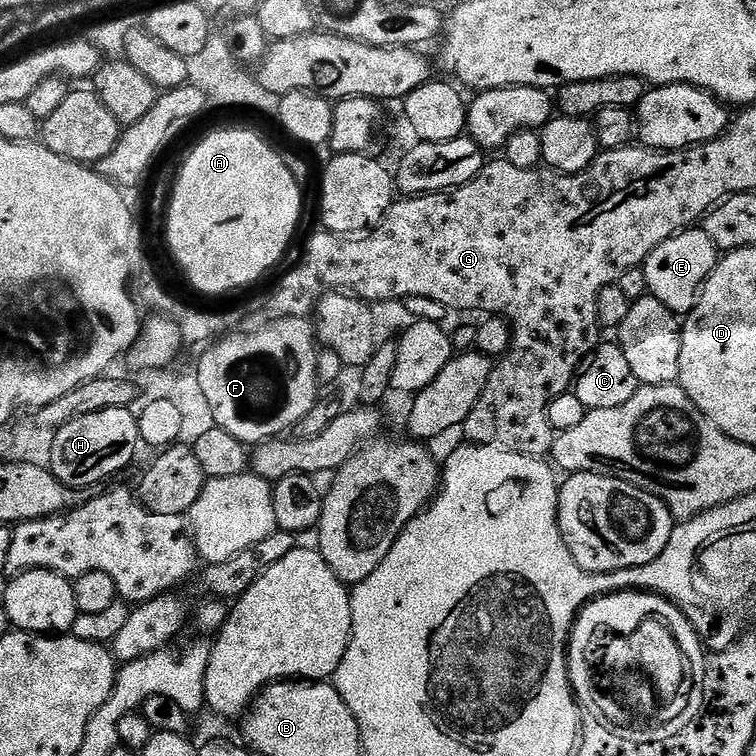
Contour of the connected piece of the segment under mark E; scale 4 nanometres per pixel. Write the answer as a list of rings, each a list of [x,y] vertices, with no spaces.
[[[688,226],[655,244],[642,261],[642,280],[647,291],[677,314],[687,314],[696,304],[700,289],[716,269],[718,249],[703,227]]]

